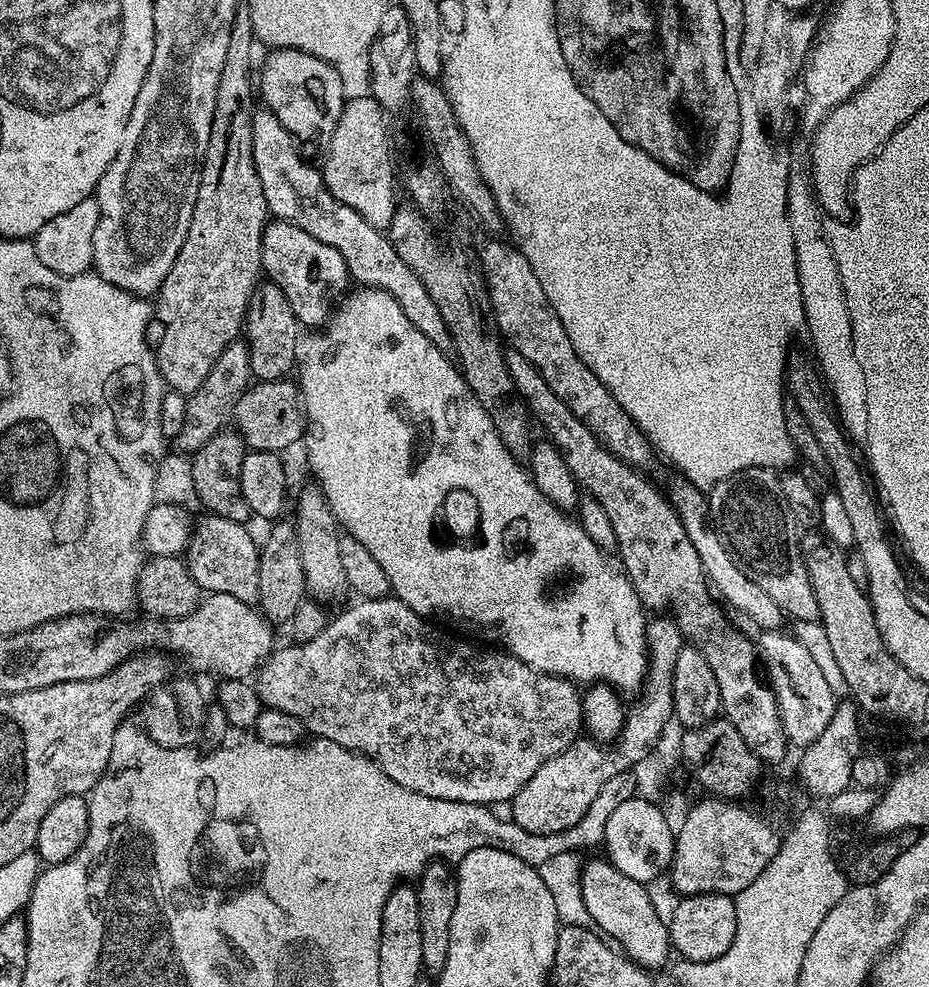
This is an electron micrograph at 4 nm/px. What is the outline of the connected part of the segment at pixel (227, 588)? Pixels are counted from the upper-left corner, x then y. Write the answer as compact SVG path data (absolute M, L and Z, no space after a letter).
M211 514L195 525L186 549L186 563L190 574L205 593L234 594L238 602L255 605L259 601L258 566L260 548L258 540L248 533L248 524L230 522L230 518L218 518Z

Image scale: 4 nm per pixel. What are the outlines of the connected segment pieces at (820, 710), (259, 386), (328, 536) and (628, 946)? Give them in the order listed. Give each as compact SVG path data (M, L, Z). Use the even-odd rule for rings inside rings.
M764 630L759 635L758 660L776 696L784 732L793 745L810 745L818 738L818 734L822 734L822 730L826 730L826 726L830 726L838 697L831 692L817 663L810 658L809 651L795 636L784 630Z
M291 379L261 380L253 383L247 392L238 398L238 404L232 412L235 431L244 438L245 449L254 452L283 453L283 448L291 444L299 445L306 431L304 402L300 398L299 387L291 384Z
M318 486L304 488L296 500L296 537L298 538L298 554L302 554L302 574L307 595L317 602L340 600L349 595L346 573L342 567L340 553L340 537L342 529L336 522L336 515L330 510L322 490Z
M607 858L587 861L581 870L581 884L591 923L609 941L619 945L623 955L645 970L660 968L667 962L670 953L668 925L665 917L660 917L645 885L634 882L634 878L626 878L626 874L622 874L622 870L618 870Z

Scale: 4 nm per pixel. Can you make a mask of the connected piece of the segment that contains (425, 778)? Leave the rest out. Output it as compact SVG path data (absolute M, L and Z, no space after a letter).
M391 594L377 600L360 598L355 602L357 604L350 605L345 612L333 615L322 634L318 634L318 638L310 638L310 642L305 644L288 642L285 648L277 647L260 665L254 677L254 687L263 707L294 714L313 737L338 742L338 746L346 746L351 752L361 752L362 755L369 756L387 776L398 782L398 786L406 786L406 790L414 790L430 798L485 806L497 806L496 804L502 803L503 800L504 803L513 800L518 790L522 790L522 786L526 786L526 782L534 778L534 773L545 762L550 762L554 754L562 754L562 750L566 750L566 746L570 746L581 735L584 705L581 689L573 681L564 676L551 676L534 670L507 651L491 652L488 648L475 648L464 640L455 640L454 637L439 632L432 622L410 610L410 606L406 606Z

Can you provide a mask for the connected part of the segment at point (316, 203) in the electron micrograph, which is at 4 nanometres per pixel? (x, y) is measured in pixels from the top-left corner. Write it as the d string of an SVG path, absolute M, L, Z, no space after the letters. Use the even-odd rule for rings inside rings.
M260 106L253 111L252 133L254 134L254 170L258 170L258 182L262 182L262 194L266 198L269 213L277 220L296 224L302 230L306 230L306 234L314 234L318 242L326 242L326 246L334 246L334 250L342 254L348 267L348 275L357 285L381 288L383 292L388 292L398 302L398 306L402 306L402 314L406 314L406 318L410 318L410 322L414 322L414 326L418 326L418 330L422 330L422 334L426 334L426 338L430 338L430 342L434 342L438 350L449 354L454 353L454 338L450 338L450 330L442 322L442 316L438 314L438 306L434 306L434 300L430 298L430 294L426 294L426 286L422 286L422 280L418 278L418 274L414 274L414 270L406 266L402 258L398 258L398 250L394 250L387 235L381 229L370 226L370 222L366 222L366 218L362 218L358 210L338 202L338 198L330 194L321 169L311 168L300 157L300 152L296 149L298 147L296 137L288 133L286 126L282 126L278 118L274 118L270 109Z

